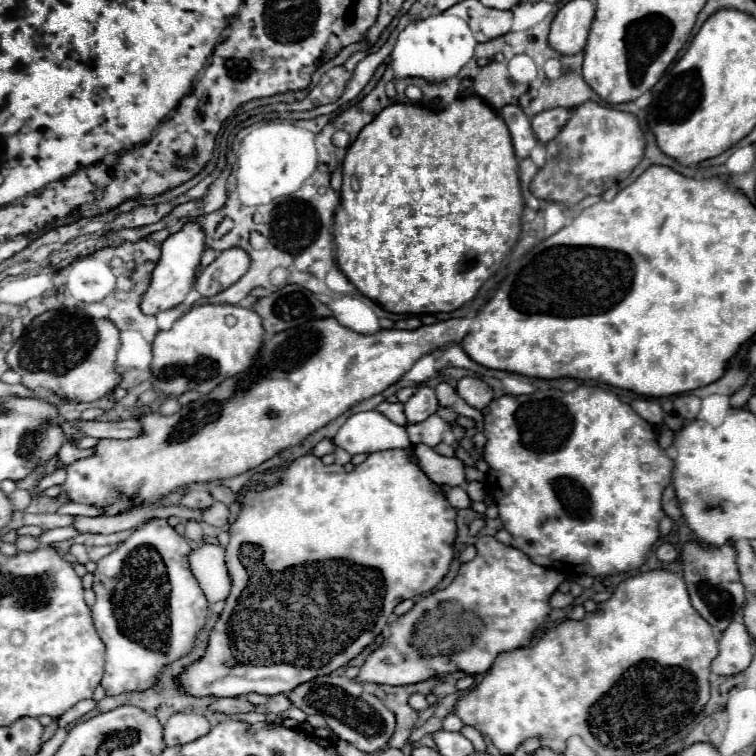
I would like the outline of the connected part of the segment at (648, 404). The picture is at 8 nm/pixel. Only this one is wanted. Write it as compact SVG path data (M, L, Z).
M636 399L636 401L632 401L632 409L634 409L642 419L646 419L646 421L652 423L652 425L662 423L662 419L664 419L664 411L662 411L660 403L650 401L650 399Z

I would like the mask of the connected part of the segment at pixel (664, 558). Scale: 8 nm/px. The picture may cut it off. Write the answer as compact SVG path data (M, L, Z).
M662 543L662 545L658 547L658 551L656 551L656 557L658 557L662 563L672 563L672 561L676 561L678 553L676 553L676 549L674 549L670 543Z

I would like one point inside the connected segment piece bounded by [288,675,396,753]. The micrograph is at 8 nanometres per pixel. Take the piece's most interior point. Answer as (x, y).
(356, 716)

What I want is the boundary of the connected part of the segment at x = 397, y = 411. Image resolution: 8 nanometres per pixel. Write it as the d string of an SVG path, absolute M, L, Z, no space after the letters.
M384 401L384 403L380 403L374 411L386 415L386 417L388 417L390 421L394 421L396 425L406 425L406 423L408 423L408 421L406 421L406 415L404 415L404 411L402 411L402 403L388 403L388 401Z

